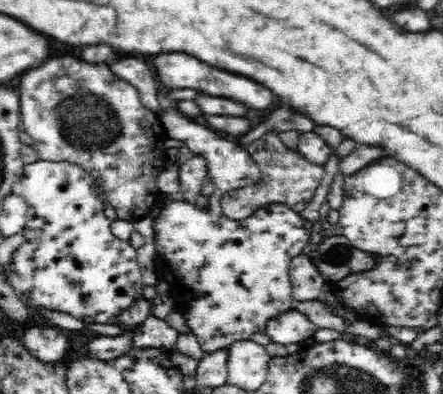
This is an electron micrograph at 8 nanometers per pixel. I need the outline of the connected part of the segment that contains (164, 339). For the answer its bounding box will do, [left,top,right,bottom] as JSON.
[135,313,179,357]

